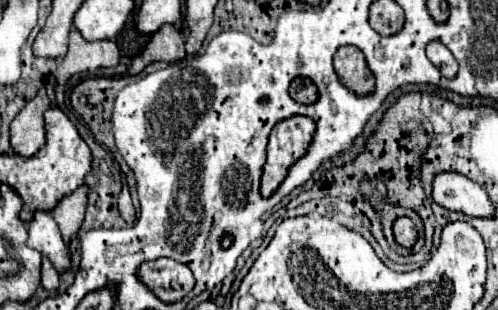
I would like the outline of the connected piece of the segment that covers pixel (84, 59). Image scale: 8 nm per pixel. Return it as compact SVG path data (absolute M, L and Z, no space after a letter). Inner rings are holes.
M73 29L69 39L69 53L59 63L55 77L59 85L65 85L69 77L75 73L115 67L117 63L119 63L119 49L113 41L85 41L81 33Z

